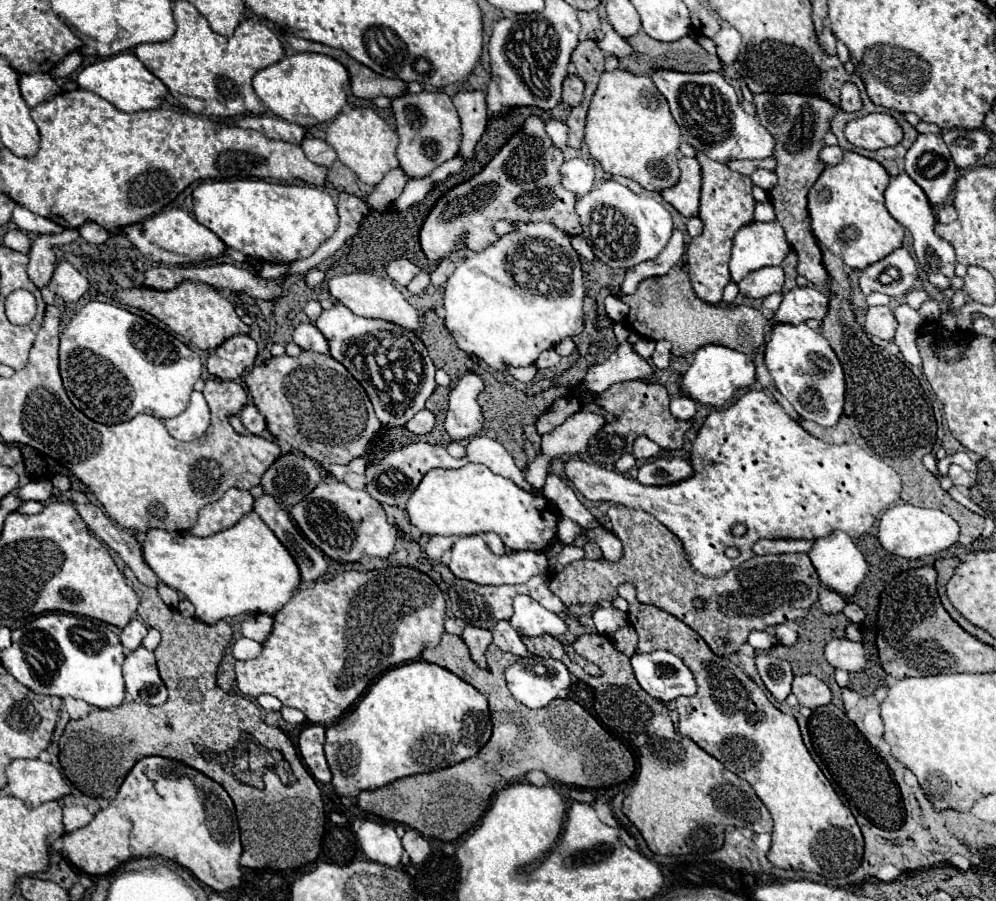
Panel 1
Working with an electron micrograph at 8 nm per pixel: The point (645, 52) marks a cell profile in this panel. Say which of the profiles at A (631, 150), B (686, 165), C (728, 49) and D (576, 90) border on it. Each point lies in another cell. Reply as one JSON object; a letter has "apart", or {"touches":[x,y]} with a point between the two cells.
{"A":{"touches":[633,72]},"B":"apart","C":{"touches":[720,59]},"D":"apart"}

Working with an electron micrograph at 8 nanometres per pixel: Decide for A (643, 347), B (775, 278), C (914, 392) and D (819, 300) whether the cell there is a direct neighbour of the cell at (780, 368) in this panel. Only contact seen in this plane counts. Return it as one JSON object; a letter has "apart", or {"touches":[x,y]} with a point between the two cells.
{"A":"apart","B":"apart","C":{"touches":[844,384]},"D":{"touches":[787,322]}}

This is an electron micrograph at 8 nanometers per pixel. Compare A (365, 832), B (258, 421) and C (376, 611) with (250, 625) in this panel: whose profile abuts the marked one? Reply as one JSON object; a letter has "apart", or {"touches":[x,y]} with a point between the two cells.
{"A":"apart","B":"apart","C":{"touches":[271,630]}}

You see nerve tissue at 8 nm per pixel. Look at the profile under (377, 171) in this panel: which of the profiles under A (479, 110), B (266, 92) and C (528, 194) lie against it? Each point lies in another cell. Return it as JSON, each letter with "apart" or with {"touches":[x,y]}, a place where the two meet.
{"A":"apart","B":{"touches":[333,118]},"C":"apart"}

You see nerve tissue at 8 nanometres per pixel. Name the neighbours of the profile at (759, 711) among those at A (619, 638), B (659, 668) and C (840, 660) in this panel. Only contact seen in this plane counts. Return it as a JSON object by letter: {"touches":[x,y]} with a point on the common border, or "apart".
{"A":{"touches":[636,634]},"B":{"touches":[683,661]},"C":"apart"}

